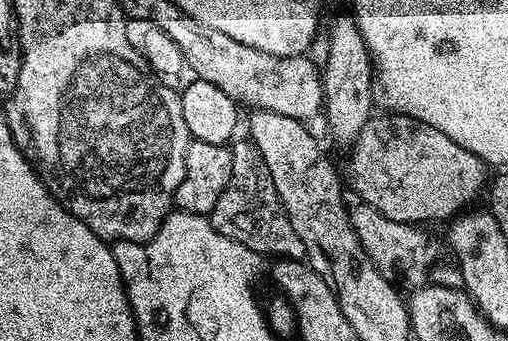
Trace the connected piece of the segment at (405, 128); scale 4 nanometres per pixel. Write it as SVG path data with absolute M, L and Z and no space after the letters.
M394 112L386 116L388 118L375 116L368 120L353 143L355 151L351 154L351 182L366 205L377 208L377 212L389 216L389 220L424 224L423 222L431 222L434 218L450 220L456 217L468 209L466 206L482 190L484 193L485 163L476 154L461 148L461 144L449 140L445 132L427 126L417 118L409 118L406 114Z

